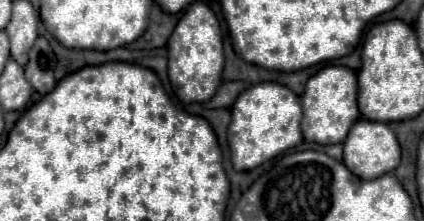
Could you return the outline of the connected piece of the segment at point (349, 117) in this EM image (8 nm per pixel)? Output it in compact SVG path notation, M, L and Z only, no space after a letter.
M325 66L323 70L319 70L315 76L307 80L305 92L301 96L301 106L303 106L301 132L307 142L315 142L315 144L343 142L349 128L359 118L355 72L345 66Z

